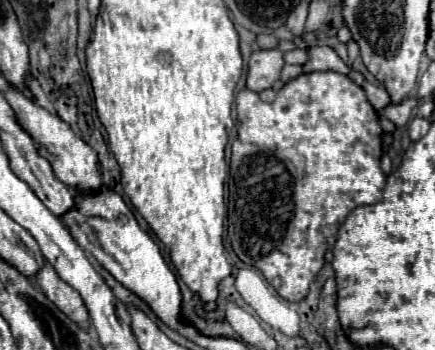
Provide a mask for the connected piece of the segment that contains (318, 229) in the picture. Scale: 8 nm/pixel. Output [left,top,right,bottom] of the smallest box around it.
[229,71,385,301]

